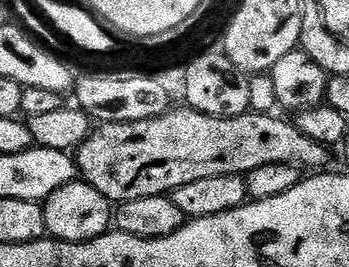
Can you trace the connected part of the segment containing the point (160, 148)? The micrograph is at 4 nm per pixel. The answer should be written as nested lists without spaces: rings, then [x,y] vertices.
[[[186,106],[172,107],[165,114],[161,114],[157,118],[149,118],[141,122],[121,122],[120,124],[100,123],[98,127],[92,131],[91,135],[85,138],[85,142],[74,153],[77,165],[78,175],[81,177],[82,183],[91,184],[93,190],[97,190],[106,200],[114,202],[116,205],[125,202],[133,202],[133,198],[153,198],[154,196],[166,196],[175,192],[181,186],[185,186],[189,182],[201,182],[201,178],[217,178],[218,176],[241,176],[246,177],[247,173],[258,170],[260,166],[273,166],[274,164],[294,164],[300,170],[323,170],[328,167],[327,163],[333,155],[332,149],[326,148],[323,144],[313,142],[313,138],[309,138],[305,134],[301,134],[301,130],[290,119],[282,120],[279,114],[269,112],[246,112],[240,116],[210,116],[209,114],[201,114],[197,110]]]

